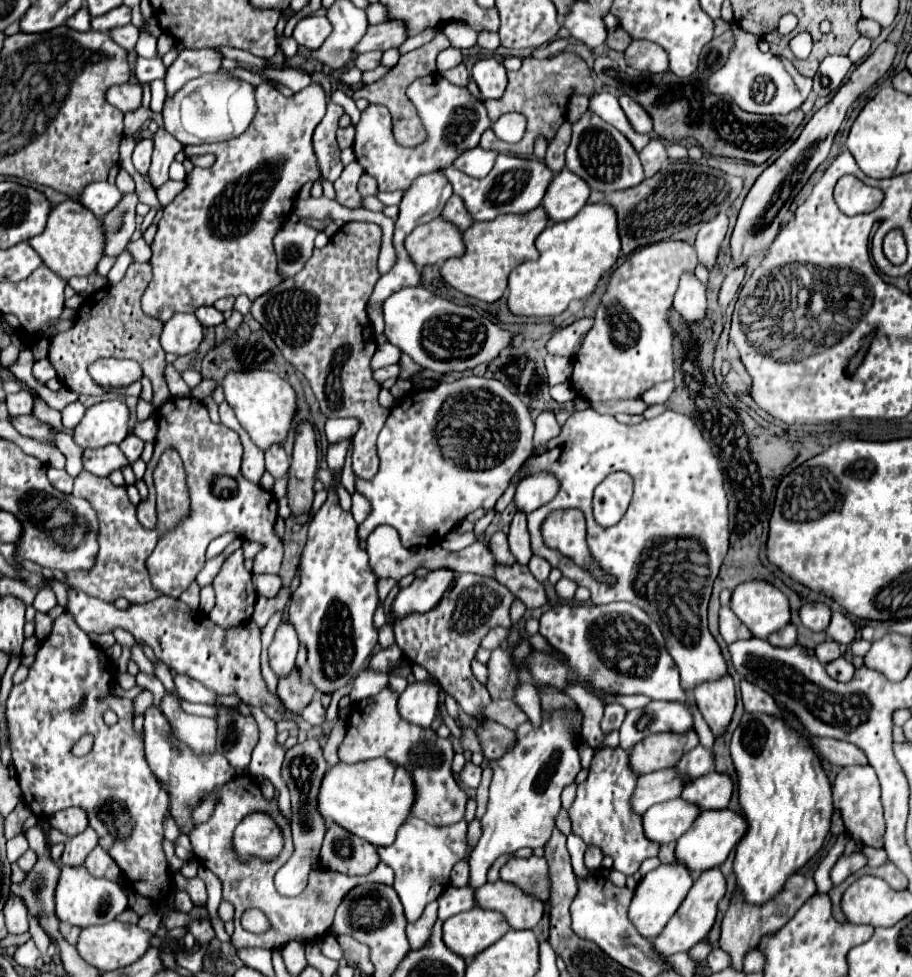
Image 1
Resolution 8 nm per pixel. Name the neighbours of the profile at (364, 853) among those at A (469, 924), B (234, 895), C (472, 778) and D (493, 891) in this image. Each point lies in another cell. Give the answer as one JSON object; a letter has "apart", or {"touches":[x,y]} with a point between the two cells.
{"A":"apart","B":{"touches":[348,874]},"C":"apart","D":"apart"}

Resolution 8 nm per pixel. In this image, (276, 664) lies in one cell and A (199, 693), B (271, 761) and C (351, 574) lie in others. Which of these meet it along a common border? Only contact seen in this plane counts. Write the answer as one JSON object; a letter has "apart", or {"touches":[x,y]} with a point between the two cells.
{"A":"apart","B":"apart","C":{"touches":[293,629]}}

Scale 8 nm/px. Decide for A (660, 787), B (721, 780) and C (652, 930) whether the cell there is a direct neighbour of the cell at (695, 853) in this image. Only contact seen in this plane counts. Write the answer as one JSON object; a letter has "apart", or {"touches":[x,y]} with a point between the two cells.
{"A":"apart","B":{"touches":[714,808]},"C":{"touches":[686,866]}}

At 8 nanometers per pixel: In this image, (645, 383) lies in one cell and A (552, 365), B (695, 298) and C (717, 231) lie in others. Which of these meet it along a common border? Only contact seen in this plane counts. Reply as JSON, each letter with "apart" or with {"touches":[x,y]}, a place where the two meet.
{"A":{"touches":[572,370]},"B":{"touches":[678,284]},"C":{"touches":[695,251]}}

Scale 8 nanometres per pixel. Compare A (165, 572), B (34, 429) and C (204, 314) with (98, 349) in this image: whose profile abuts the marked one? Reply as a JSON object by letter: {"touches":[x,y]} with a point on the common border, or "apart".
{"A":{"touches":[163,404]},"B":"apart","C":"apart"}

